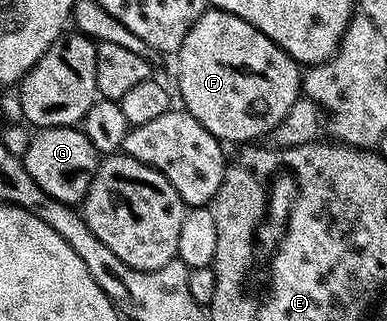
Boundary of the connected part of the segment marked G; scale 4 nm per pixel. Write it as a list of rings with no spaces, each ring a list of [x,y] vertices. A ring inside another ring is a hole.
[[[69,125],[68,127],[48,127],[37,130],[31,136],[28,147],[23,151],[21,158],[28,175],[32,175],[40,191],[44,191],[60,203],[78,207],[86,198],[94,172],[98,170],[100,154],[81,128]]]

